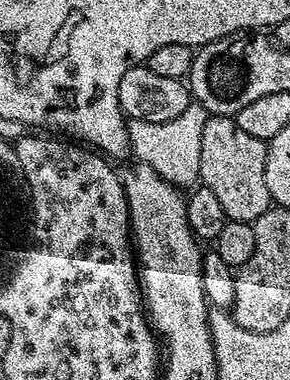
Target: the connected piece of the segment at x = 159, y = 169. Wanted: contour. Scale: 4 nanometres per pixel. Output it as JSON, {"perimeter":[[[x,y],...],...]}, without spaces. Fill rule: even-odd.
{"perimeter":[[[191,103],[175,119],[167,119],[167,123],[143,123],[129,121],[129,148],[132,156],[140,164],[151,167],[167,183],[178,187],[193,187],[198,184],[199,147],[203,144],[203,127],[210,113],[202,105]]]}

